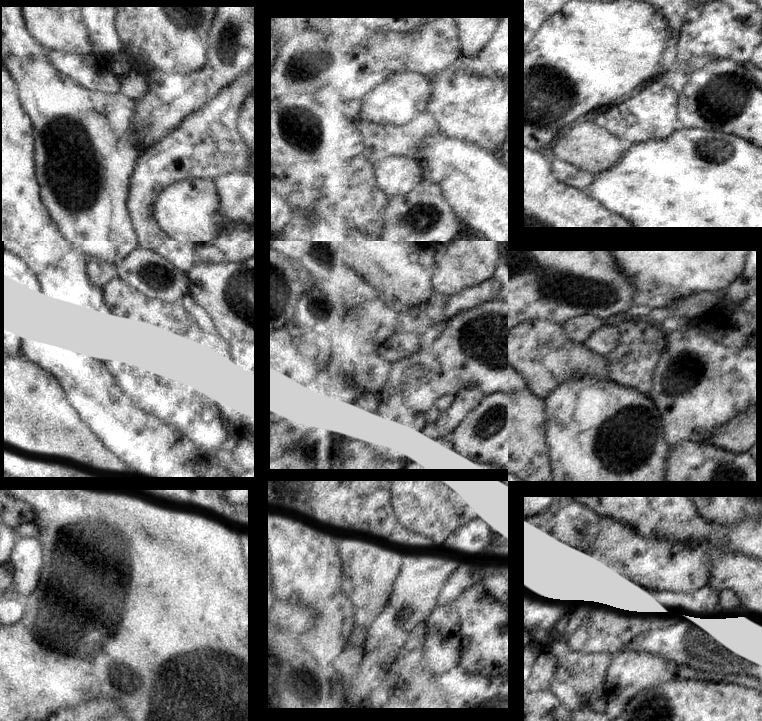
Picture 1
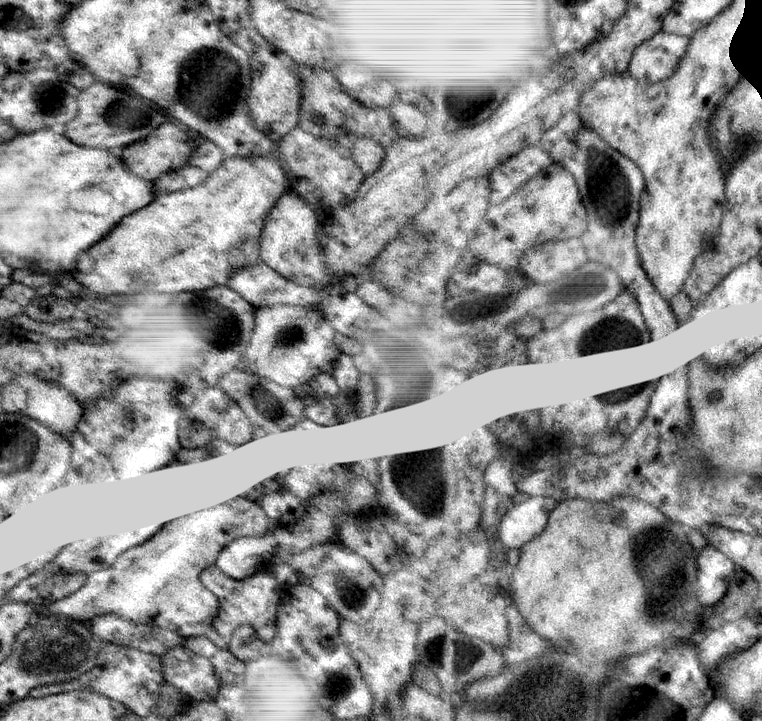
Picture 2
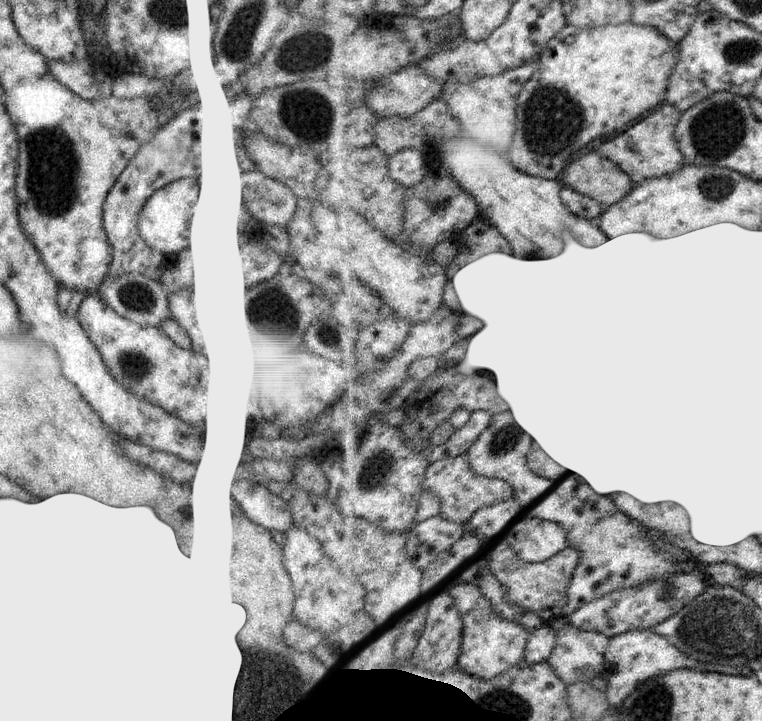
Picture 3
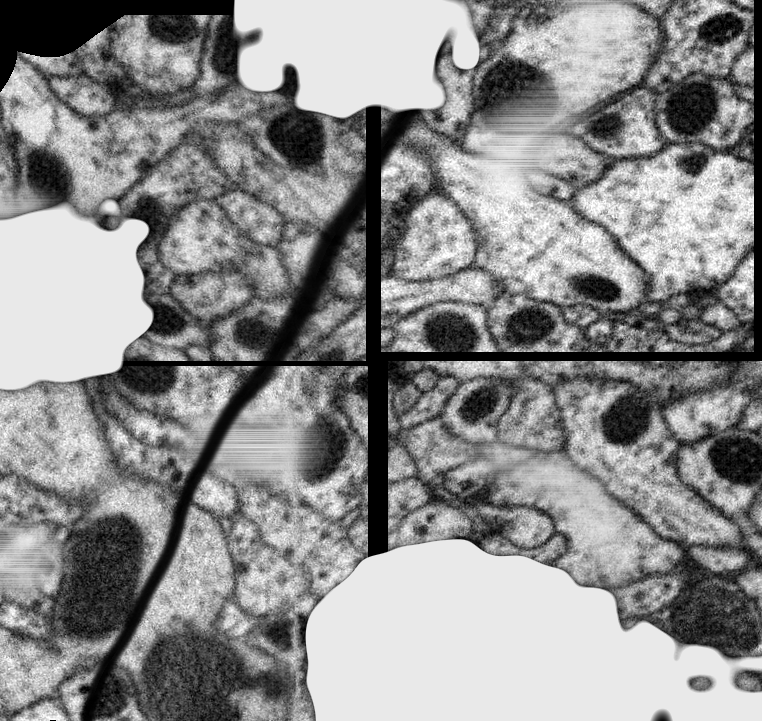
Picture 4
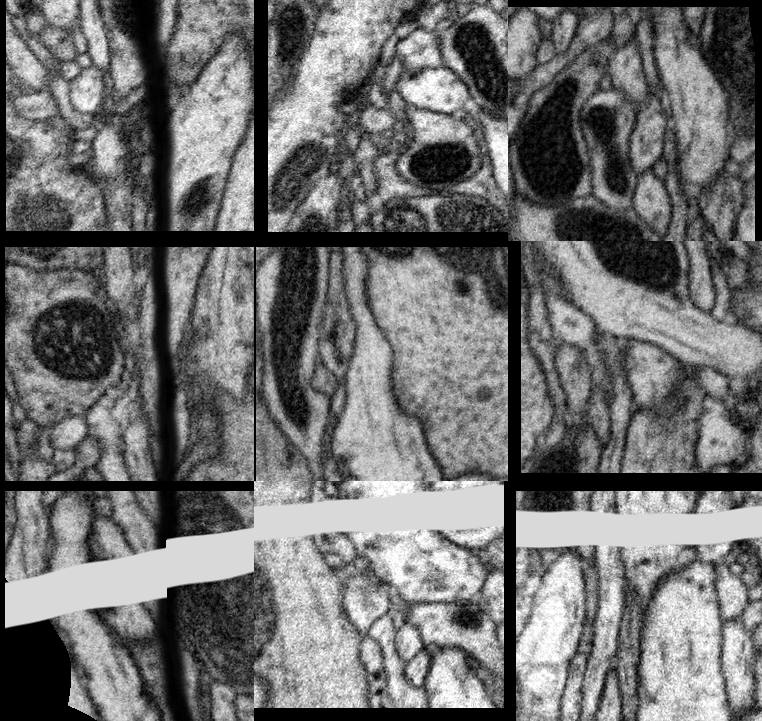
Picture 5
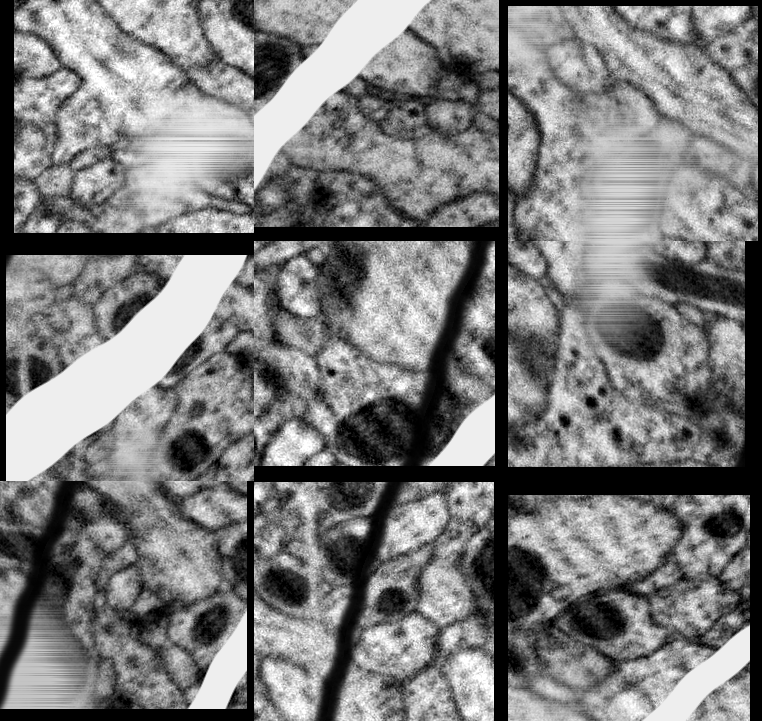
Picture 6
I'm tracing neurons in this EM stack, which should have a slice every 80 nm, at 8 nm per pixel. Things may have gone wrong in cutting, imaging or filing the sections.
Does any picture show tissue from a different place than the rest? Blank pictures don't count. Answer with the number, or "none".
5

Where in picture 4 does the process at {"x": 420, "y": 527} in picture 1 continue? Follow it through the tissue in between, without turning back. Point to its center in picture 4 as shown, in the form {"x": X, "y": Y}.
{"x": 435, "y": 450}

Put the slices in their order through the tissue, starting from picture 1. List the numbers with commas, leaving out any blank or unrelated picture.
1, 3, 4, 2, 6

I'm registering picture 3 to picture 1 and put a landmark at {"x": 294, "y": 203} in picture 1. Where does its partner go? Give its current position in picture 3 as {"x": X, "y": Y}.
{"x": 298, "y": 195}

